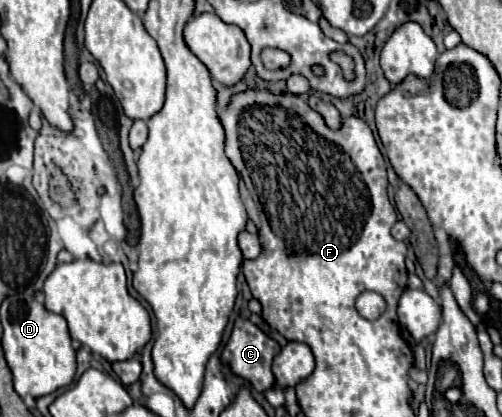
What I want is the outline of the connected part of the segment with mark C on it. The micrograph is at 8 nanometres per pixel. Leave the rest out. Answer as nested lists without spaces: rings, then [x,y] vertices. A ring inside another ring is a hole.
[[[238,319],[234,323],[230,341],[226,343],[226,347],[222,351],[222,361],[228,363],[236,375],[244,377],[256,391],[266,391],[266,389],[270,389],[274,385],[272,359],[276,357],[278,351],[280,351],[280,345],[274,339],[270,339],[264,331],[260,331],[248,319]]]

